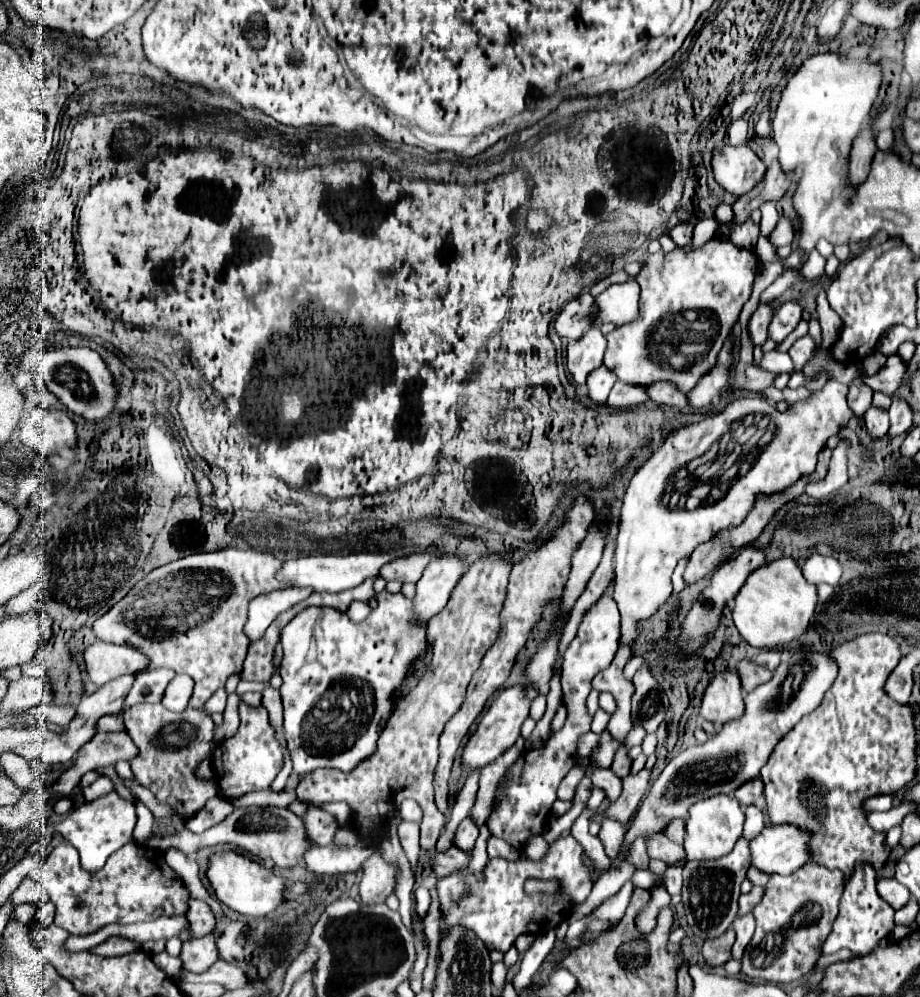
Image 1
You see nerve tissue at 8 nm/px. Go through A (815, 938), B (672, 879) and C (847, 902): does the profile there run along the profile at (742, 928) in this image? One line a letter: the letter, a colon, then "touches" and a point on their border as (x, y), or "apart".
A: touches (752, 936)
B: apart
C: apart

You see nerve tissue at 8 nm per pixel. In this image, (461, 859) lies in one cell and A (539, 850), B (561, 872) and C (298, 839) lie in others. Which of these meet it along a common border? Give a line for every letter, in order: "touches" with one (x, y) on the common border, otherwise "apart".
A: apart
B: touches (451, 874)
C: apart

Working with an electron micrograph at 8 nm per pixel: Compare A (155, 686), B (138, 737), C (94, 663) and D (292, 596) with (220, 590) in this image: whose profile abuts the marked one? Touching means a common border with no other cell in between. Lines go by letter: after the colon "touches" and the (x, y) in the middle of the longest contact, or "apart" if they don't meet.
A: touches (163, 667)
B: touches (194, 708)
C: touches (129, 646)
D: touches (248, 610)

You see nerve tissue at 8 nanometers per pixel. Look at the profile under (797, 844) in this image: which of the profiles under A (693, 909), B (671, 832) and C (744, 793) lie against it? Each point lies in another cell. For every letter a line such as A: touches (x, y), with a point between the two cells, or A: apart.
A: touches (751, 852)
B: apart
C: apart

